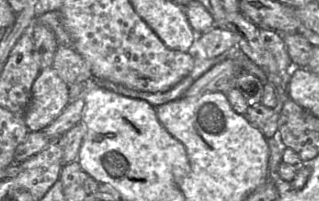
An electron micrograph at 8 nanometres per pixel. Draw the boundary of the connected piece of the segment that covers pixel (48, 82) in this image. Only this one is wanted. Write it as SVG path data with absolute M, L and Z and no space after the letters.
M53 67L42 69L32 86L32 98L24 116L29 131L42 131L69 105L70 86Z

